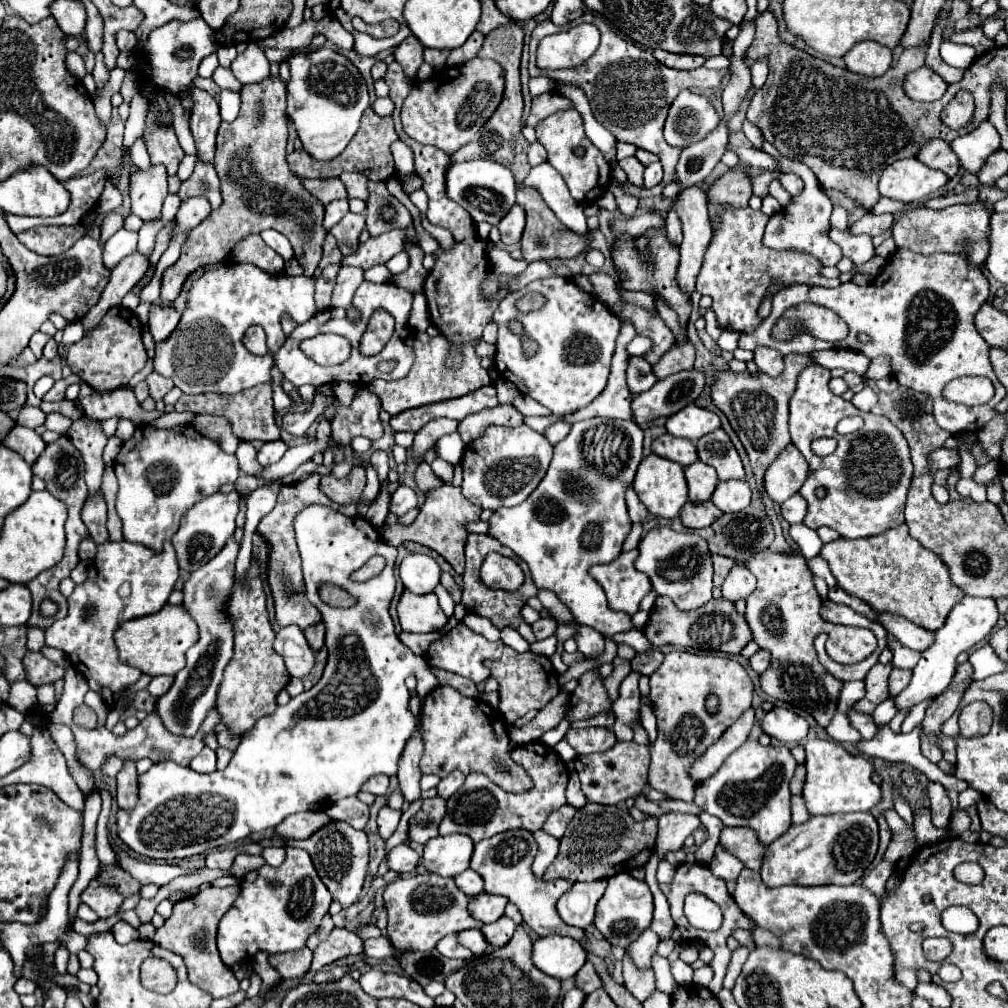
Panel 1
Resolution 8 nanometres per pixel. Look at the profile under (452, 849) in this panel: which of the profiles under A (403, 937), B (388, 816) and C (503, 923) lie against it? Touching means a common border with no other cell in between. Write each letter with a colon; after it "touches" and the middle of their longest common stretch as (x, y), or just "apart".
A: touches (441, 875)
B: apart
C: apart

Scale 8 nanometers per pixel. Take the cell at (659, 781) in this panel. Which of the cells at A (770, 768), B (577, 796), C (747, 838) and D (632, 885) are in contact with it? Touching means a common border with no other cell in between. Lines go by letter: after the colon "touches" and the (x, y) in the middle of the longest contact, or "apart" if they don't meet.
A: touches (694, 792)
B: apart
C: apart
D: apart

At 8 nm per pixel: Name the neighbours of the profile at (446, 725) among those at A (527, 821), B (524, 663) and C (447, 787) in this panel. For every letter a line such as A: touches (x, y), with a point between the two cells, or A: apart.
A: touches (502, 788)
B: touches (502, 716)
C: touches (454, 770)

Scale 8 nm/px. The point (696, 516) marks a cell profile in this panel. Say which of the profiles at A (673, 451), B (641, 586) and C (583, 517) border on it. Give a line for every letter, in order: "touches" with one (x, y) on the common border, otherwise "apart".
A: apart
B: apart
C: apart

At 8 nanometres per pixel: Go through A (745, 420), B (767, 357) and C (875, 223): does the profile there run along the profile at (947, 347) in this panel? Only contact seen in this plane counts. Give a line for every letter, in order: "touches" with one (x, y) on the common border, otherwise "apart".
A: touches (796, 352)
B: touches (771, 348)
C: apart

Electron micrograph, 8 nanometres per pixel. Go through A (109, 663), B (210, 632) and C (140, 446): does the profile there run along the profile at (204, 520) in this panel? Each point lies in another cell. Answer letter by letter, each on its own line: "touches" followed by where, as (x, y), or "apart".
A: touches (175, 554)
B: touches (212, 557)
C: touches (190, 508)

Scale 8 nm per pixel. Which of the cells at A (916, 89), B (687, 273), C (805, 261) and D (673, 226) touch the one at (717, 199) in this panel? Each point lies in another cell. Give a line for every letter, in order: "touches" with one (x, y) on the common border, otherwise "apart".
A: apart
B: touches (708, 212)
C: touches (735, 207)
D: apart

